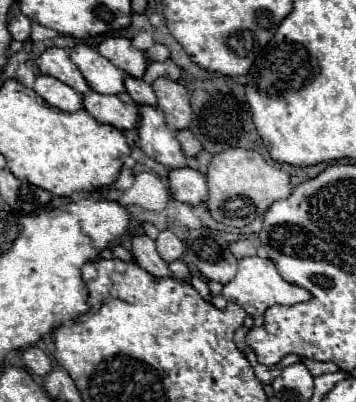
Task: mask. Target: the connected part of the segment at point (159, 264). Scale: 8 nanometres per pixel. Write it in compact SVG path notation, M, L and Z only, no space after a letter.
M135 235L131 241L131 253L135 257L135 261L149 271L155 277L165 277L171 275L171 271L167 269L167 263L157 255L155 251L155 241L147 235Z

